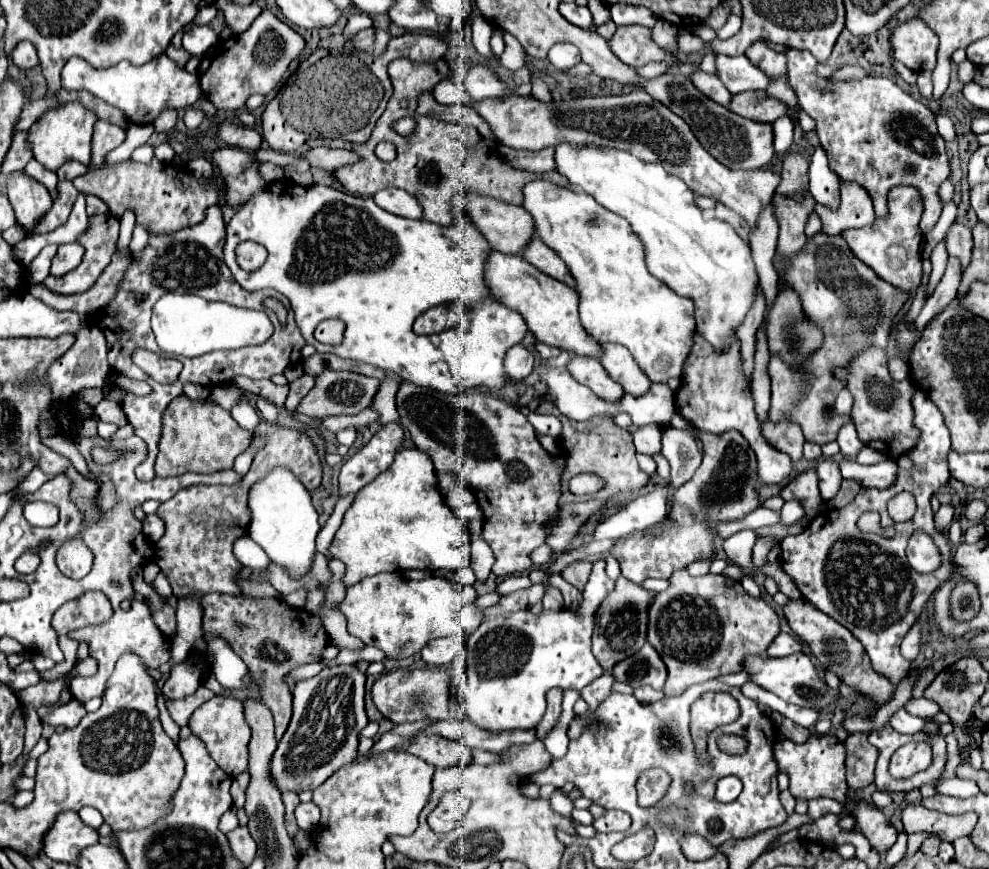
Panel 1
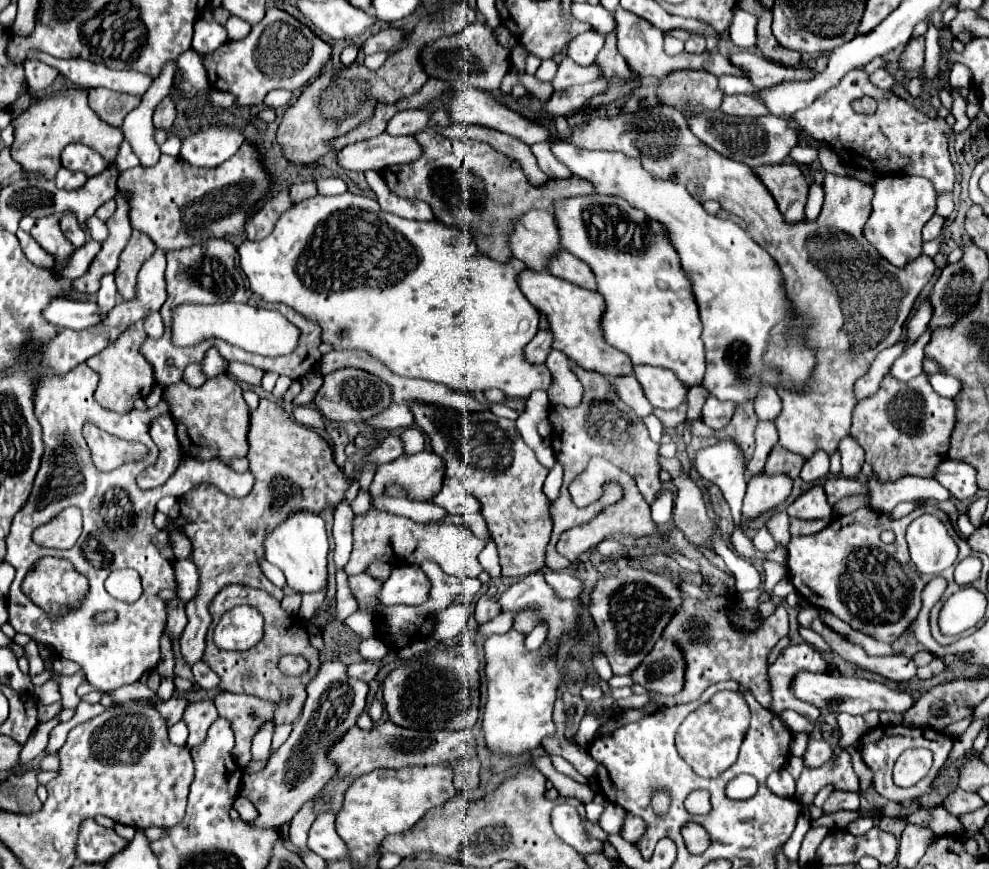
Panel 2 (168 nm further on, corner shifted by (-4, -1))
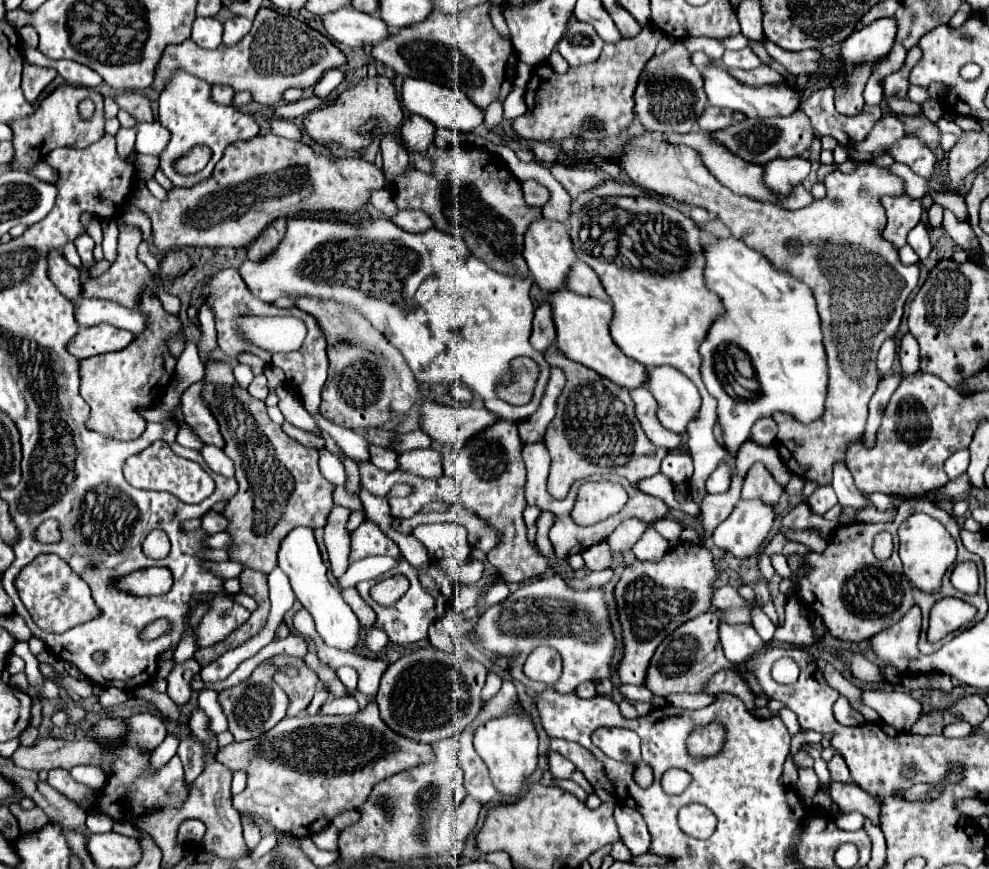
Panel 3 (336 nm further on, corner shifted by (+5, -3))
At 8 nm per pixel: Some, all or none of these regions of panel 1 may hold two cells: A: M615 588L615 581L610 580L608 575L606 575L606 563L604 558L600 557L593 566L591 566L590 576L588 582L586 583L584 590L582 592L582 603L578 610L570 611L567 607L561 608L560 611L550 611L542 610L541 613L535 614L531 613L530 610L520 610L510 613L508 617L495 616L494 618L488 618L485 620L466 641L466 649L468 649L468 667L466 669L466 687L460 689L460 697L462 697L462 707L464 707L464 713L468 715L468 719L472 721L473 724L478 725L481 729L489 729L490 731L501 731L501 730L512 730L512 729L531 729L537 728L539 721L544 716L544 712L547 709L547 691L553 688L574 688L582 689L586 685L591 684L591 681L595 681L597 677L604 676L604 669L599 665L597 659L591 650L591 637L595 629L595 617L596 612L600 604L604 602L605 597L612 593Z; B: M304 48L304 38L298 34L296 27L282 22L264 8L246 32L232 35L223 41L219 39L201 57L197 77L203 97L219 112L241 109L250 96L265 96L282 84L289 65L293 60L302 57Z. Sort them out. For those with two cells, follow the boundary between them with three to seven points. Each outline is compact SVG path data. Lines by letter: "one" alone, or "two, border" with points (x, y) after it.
A: one
B: one

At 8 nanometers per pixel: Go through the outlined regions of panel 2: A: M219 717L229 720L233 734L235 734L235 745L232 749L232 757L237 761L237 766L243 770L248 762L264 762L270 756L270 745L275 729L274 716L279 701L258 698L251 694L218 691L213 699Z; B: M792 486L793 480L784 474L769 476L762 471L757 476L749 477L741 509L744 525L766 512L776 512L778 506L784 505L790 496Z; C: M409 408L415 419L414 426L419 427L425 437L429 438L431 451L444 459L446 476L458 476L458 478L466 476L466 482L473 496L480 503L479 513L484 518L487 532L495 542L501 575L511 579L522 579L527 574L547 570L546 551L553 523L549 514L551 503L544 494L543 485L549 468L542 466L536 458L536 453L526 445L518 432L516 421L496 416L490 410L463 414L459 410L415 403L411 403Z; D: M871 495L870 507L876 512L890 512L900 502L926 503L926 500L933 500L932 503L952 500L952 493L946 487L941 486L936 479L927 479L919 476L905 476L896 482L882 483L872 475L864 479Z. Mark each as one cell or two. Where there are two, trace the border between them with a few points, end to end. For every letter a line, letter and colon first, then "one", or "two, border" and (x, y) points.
A: two, border (273, 723), (267, 722), (263, 724), (251, 739), (251, 760)
B: one
C: one
D: one

